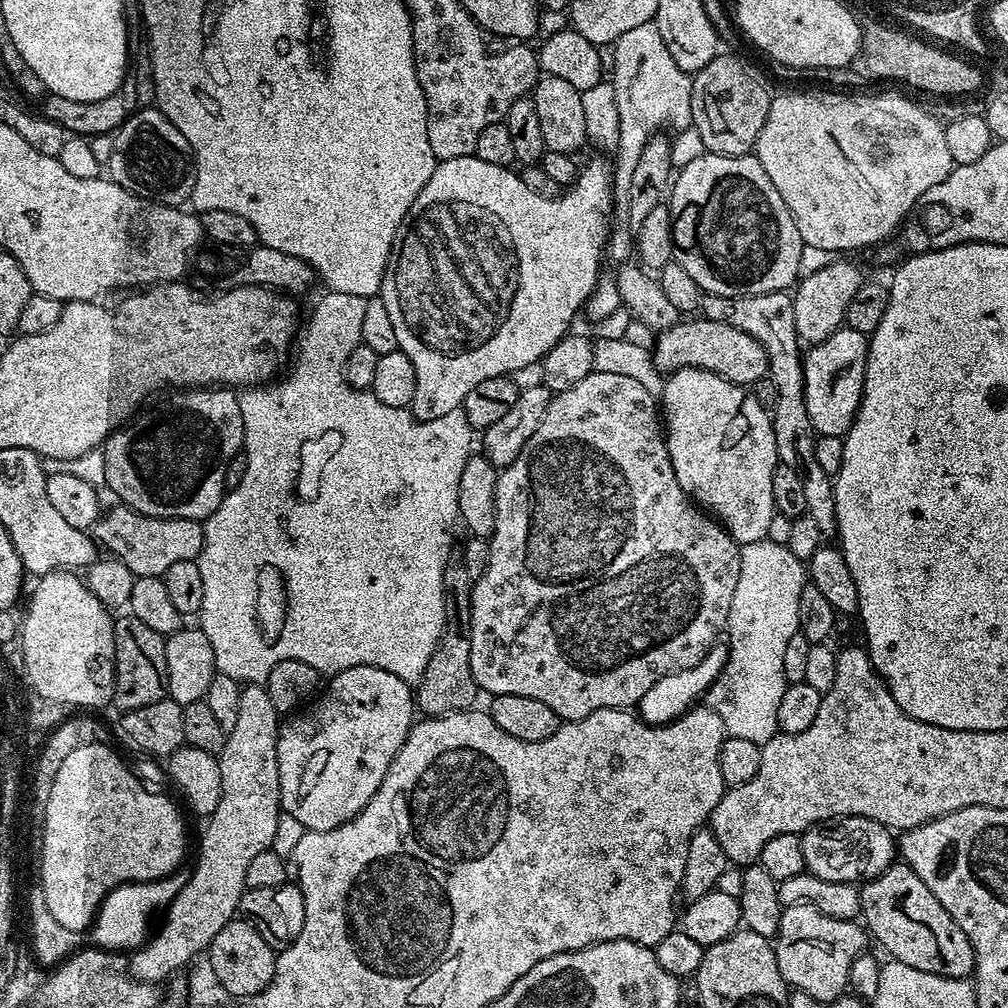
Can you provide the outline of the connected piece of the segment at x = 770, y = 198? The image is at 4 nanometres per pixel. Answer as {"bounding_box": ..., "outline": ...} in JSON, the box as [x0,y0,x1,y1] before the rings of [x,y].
{"bounding_box":[670,151,806,296],"outline":[[[705,151],[704,156],[696,156],[693,160],[688,160],[684,164],[684,169],[675,173],[672,190],[670,193],[670,207],[672,210],[672,259],[678,262],[698,282],[701,293],[718,294],[719,296],[745,296],[746,294],[766,294],[767,292],[783,292],[791,289],[797,283],[801,275],[800,263],[804,260],[806,246],[798,234],[798,226],[794,226],[794,218],[782,202],[782,194],[774,190],[774,182],[766,175],[766,170],[762,170],[762,162],[756,160],[755,155],[746,156],[723,156],[717,152]]]}

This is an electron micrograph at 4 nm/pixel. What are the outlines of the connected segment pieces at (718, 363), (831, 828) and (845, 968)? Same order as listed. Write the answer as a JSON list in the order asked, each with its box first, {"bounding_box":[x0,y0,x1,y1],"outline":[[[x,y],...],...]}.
[{"bounding_box":[651,318,768,386],"outline":[[[684,318],[672,328],[659,333],[656,346],[651,349],[652,358],[664,374],[680,368],[710,370],[735,384],[751,386],[768,374],[768,355],[762,345],[742,330],[726,326],[726,322],[714,322],[703,318]]]},{"bounding_box":[800,816,898,885],"outline":[[[841,816],[835,822],[813,826],[800,836],[804,867],[826,882],[850,882],[859,885],[882,874],[898,856],[898,840],[893,829],[861,816]]]},{"bounding_box":[774,906,870,1005],"outline":[[[790,906],[780,913],[780,925],[774,937],[776,961],[778,970],[782,970],[782,978],[788,984],[789,989],[810,994],[810,998],[819,1000],[821,1005],[831,1005],[833,1000],[840,999],[849,991],[848,975],[850,968],[859,956],[865,955],[864,948],[870,944],[870,936],[856,920],[839,920],[822,914],[814,906]]]}]

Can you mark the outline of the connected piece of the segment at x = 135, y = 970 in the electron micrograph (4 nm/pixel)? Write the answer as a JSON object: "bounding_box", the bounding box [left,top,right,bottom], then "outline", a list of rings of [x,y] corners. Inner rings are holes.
{"bounding_box":[128,684,282,986],"outline":[[[246,684],[240,689],[240,697],[238,698],[238,722],[234,722],[234,730],[230,730],[224,738],[224,747],[218,753],[220,761],[220,769],[222,770],[222,798],[218,798],[218,806],[212,812],[212,815],[207,817],[204,828],[204,833],[200,836],[200,853],[196,856],[196,864],[191,865],[192,873],[190,880],[186,882],[186,886],[179,890],[176,897],[169,902],[168,906],[163,909],[162,917],[164,916],[164,925],[160,929],[153,931],[147,937],[140,947],[128,956],[128,972],[135,978],[147,984],[155,984],[157,986],[163,985],[163,980],[171,981],[176,975],[175,972],[179,968],[184,968],[196,955],[203,953],[214,942],[214,934],[218,934],[218,930],[222,930],[222,926],[226,926],[237,915],[240,900],[243,898],[246,891],[246,870],[250,866],[250,861],[263,852],[271,849],[274,842],[274,833],[278,826],[278,818],[282,811],[280,807],[280,783],[278,782],[278,734],[280,733],[280,726],[282,723],[281,713],[274,710],[274,705],[270,702],[270,694],[264,684]]]}

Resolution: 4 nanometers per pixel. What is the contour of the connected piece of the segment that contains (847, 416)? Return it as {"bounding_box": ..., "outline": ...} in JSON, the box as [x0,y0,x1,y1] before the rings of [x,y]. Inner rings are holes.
{"bounding_box":[803,326,868,438],"outline":[[[845,326],[803,353],[806,414],[810,414],[813,432],[842,438],[850,430],[864,393],[868,341],[865,333]]]}

